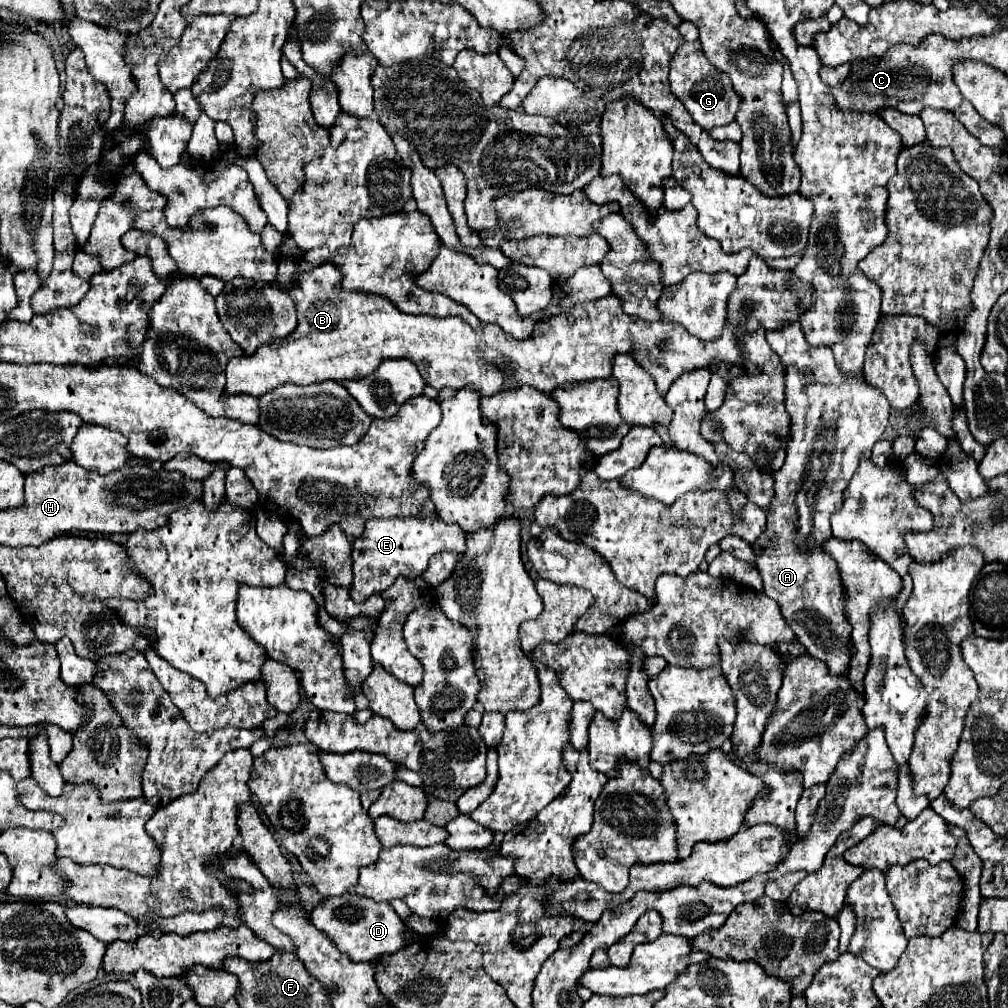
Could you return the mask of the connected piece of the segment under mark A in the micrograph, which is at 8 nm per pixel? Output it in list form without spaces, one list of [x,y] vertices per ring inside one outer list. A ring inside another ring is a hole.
[[[790,323],[788,327],[780,327],[780,331],[766,333],[768,345],[780,355],[782,363],[786,365],[786,411],[792,417],[792,439],[786,447],[786,461],[782,469],[774,475],[776,479],[776,499],[772,499],[772,511],[768,511],[768,525],[766,531],[756,539],[752,549],[758,557],[758,571],[764,581],[764,593],[772,597],[782,611],[784,621],[794,631],[796,639],[806,647],[808,655],[820,659],[828,665],[832,675],[846,675],[850,667],[850,633],[852,625],[844,613],[846,605],[846,591],[840,579],[840,571],[836,561],[824,553],[822,545],[826,539],[832,537],[830,531],[830,517],[842,507],[844,489],[848,487],[852,475],[858,469],[862,457],[870,457],[874,443],[882,437],[888,417],[890,417],[890,403],[882,395],[880,389],[866,383],[862,375],[850,375],[842,371],[828,347],[810,347],[800,325]],[[810,479],[810,513],[812,513],[812,531],[804,545],[796,543],[798,533],[798,507],[796,495],[802,489],[804,481]]]

